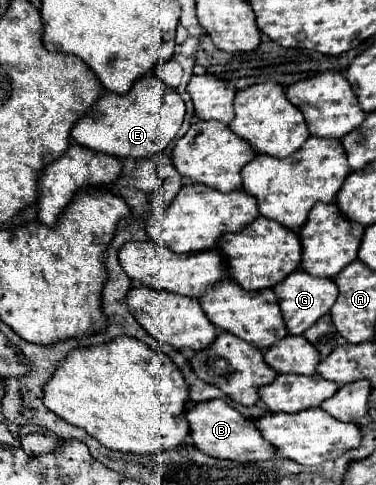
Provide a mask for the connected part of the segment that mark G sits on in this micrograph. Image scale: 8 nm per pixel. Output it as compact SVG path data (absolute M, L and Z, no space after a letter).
M303 270L291 272L291 276L287 276L287 280L283 280L283 282L279 282L273 290L277 294L283 322L287 326L289 334L303 334L309 326L313 326L321 316L325 316L331 310L331 306L335 304L335 296L337 296L337 288L331 278L307 276L307 272L303 272Z

